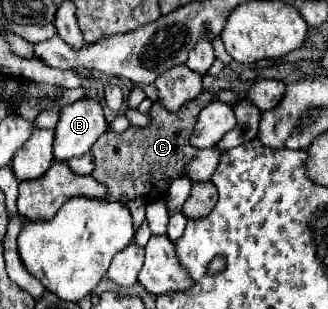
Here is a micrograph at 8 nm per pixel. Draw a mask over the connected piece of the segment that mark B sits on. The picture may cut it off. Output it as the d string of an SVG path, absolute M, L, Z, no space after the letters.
M83 98L67 104L55 126L55 160L65 162L69 158L87 154L103 132L107 132L107 120L97 100Z

